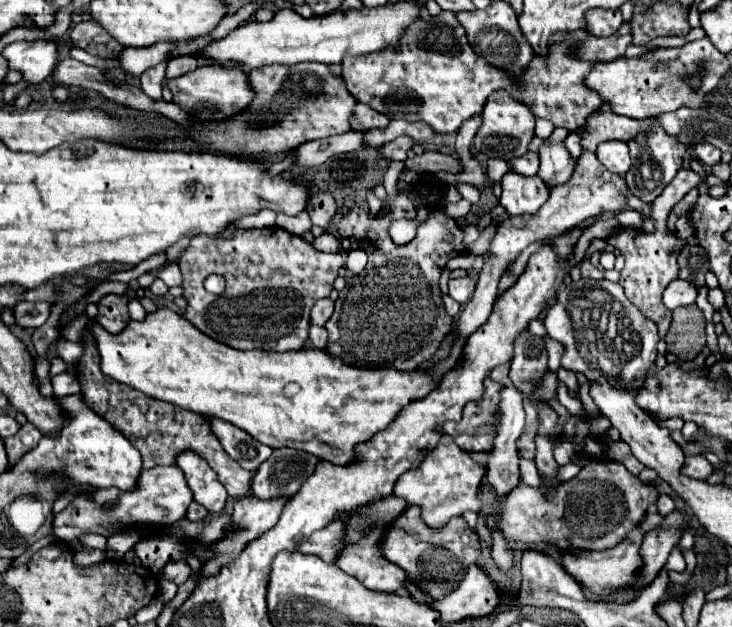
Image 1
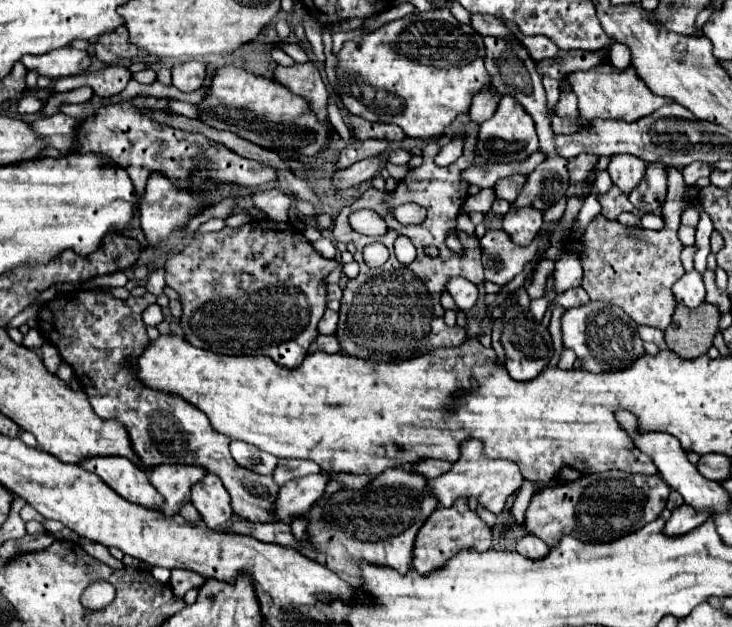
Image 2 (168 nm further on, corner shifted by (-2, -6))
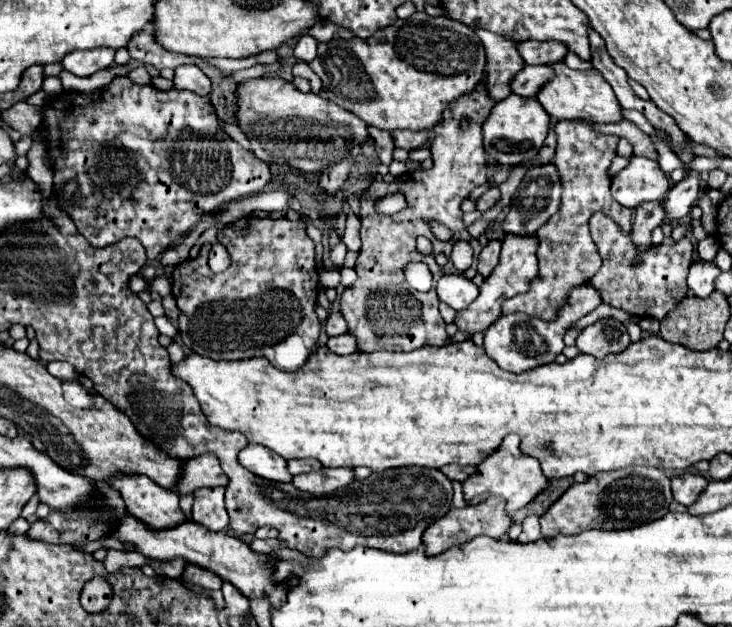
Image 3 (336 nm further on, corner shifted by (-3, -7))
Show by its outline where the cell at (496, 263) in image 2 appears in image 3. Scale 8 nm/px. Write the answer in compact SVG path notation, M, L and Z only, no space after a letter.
M491 240L491 242L481 250L479 260L477 260L477 270L479 270L479 274L481 274L483 278L487 278L487 276L495 270L495 266L497 266L497 262L499 262L499 252L501 252L501 242L499 242L499 240Z

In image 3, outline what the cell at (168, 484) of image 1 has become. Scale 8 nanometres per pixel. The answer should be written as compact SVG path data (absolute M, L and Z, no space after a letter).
M201 454L197 458L191 458L183 464L183 474L175 486L177 494L195 492L203 486L227 486L227 476L217 460L217 456Z

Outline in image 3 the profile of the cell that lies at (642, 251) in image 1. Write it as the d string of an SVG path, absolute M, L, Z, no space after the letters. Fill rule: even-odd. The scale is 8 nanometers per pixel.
M597 212L589 220L591 238L597 246L599 256L603 258L601 270L591 278L591 286L601 294L603 302L615 308L621 308L639 318L657 318L661 320L677 302L687 294L687 272L693 262L693 244L691 242L673 242L673 238L665 238L661 244L651 246L647 252L637 252L631 238L621 234L619 226L613 224L611 218ZM641 256L641 266L631 268L631 260Z

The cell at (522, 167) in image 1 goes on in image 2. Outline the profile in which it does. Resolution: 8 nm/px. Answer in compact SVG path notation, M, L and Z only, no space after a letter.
M516 173L516 175L510 175L510 177L506 177L506 179L500 179L500 181L494 185L496 197L514 203L514 199L516 199L518 193L522 191L526 179L528 179L528 175L522 175L522 173Z

